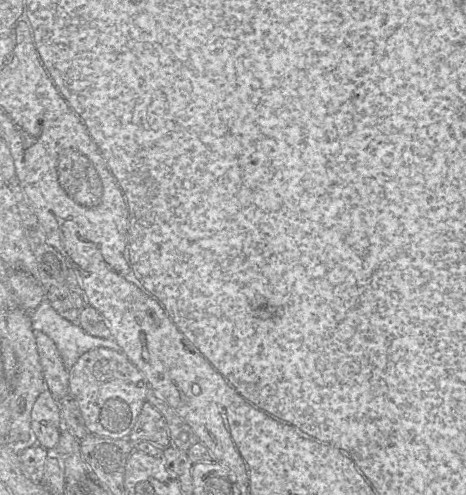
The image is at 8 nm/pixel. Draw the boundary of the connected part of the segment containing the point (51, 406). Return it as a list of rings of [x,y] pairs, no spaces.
[[[45,390],[37,397],[31,411],[31,429],[35,444],[47,450],[55,449],[62,428],[60,401]]]

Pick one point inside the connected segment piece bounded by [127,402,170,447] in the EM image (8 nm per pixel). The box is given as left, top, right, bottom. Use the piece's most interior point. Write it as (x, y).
(150, 426)

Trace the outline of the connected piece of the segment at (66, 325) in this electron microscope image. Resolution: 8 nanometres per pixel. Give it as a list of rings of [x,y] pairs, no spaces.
[[[47,301],[30,312],[32,328],[49,336],[57,346],[64,367],[69,371],[84,353],[96,348],[121,351],[112,338],[98,338],[86,333],[78,323],[61,317]]]

